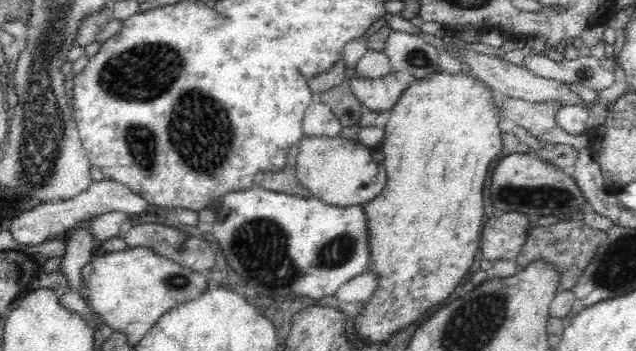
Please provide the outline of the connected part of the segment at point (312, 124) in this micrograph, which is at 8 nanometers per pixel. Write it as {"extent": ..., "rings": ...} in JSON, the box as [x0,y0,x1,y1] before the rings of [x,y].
{"extent":[302,102,342,138],"rings":[[[312,102],[304,112],[302,120],[304,136],[321,136],[324,134],[333,138],[342,130],[341,123],[336,119],[332,110],[326,104]]]}

